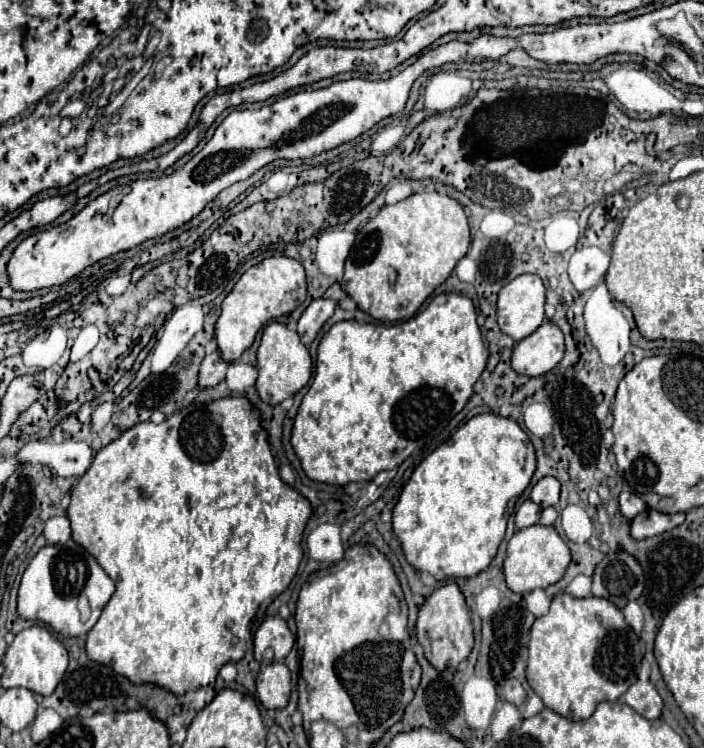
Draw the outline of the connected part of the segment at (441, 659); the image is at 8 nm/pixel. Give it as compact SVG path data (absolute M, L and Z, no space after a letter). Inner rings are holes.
M455 582L433 590L425 598L423 606L419 608L415 630L417 630L417 640L425 650L425 658L437 670L457 668L459 662L463 662L469 656L469 652L473 648L473 624L469 618L469 608L465 604L465 596Z

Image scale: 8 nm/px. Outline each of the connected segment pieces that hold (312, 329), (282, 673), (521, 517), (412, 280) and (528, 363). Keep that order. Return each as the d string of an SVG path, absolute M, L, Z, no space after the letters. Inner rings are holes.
M319 298L319 300L313 300L307 310L303 312L303 316L299 318L299 326L297 326L297 332L301 336L301 342L303 344L311 344L317 336L317 332L321 330L321 326L333 316L337 308L337 302L335 300L327 300L327 298Z
M273 662L259 672L257 696L267 710L279 710L287 706L291 696L291 678L283 662Z
M525 500L515 514L515 526L517 526L517 530L523 530L533 524L539 524L539 518L541 518L541 508L535 502Z
M417 192L393 206L383 206L381 212L365 224L365 228L357 234L351 256L345 262L345 276L341 286L357 302L357 306L373 318L381 322L407 320L421 308L431 292L449 278L459 258L467 254L469 244L471 230L463 206L447 194Z
M545 320L531 336L515 344L511 366L523 376L543 376L551 372L563 356L565 336L555 322Z

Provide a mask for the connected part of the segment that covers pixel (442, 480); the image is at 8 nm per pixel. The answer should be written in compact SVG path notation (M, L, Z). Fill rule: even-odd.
M491 412L473 416L473 418L471 418L467 424L463 424L445 444L441 444L437 450L433 450L433 452L415 468L415 472L411 474L407 486L405 486L403 492L401 492L401 498L399 498L399 502L397 502L395 510L393 510L393 532L397 534L397 538L399 538L401 544L403 544L403 552L405 552L407 562L409 562L413 568L417 568L419 572L429 572L429 574L435 576L437 580L443 580L443 578L459 578L459 576L469 578L469 576L475 576L475 574L479 574L481 570L485 570L485 568L491 564L491 560L495 558L501 540L505 538L505 526L507 526L507 514L505 514L505 512L507 512L509 500L519 498L519 496L525 492L525 488L531 484L531 478L533 478L535 470L537 470L535 448L533 448L529 436L519 428L519 424L517 424L515 420L503 418L503 416L497 416L497 414L491 414Z

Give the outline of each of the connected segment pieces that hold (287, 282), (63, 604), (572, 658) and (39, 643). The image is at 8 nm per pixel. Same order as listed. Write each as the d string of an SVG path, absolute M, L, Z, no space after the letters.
M289 256L265 258L261 264L251 266L237 282L237 286L223 300L223 312L215 326L215 338L221 350L221 358L235 362L255 342L257 332L273 318L291 314L299 304L305 302L307 284L305 268L299 260Z
M67 540L65 544L41 548L29 562L19 584L17 612L23 618L49 624L63 636L83 636L95 626L113 592L115 582L111 582L105 570L95 562L95 556L77 542Z
M561 594L553 598L551 610L545 616L537 618L531 628L527 682L535 690L535 694L541 696L547 708L571 720L587 720L595 712L599 702L615 702L637 680L635 660L639 656L639 636L631 630L631 626L627 628L623 612L615 604L595 596L573 598Z
M31 626L21 630L13 644L9 646L5 654L5 672L1 676L1 686L3 688L29 688L35 694L41 696L51 696L55 686L61 682L65 670L69 666L69 654L65 646L43 626Z

